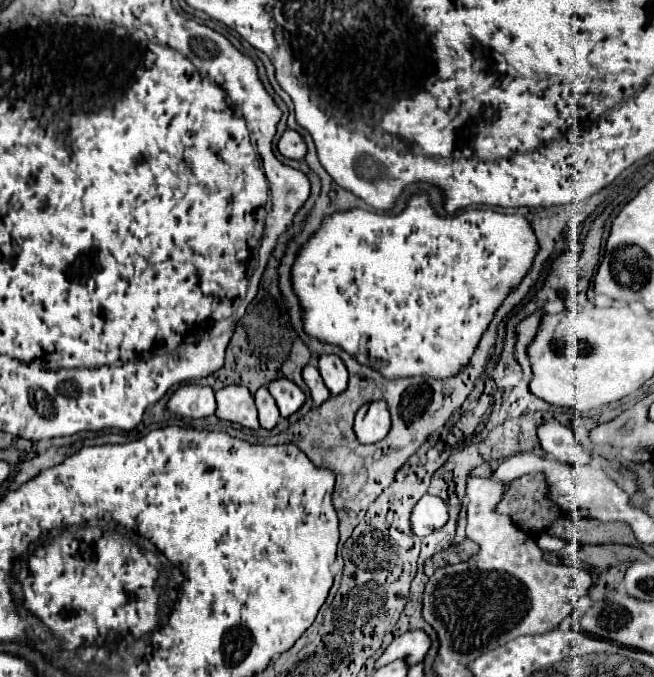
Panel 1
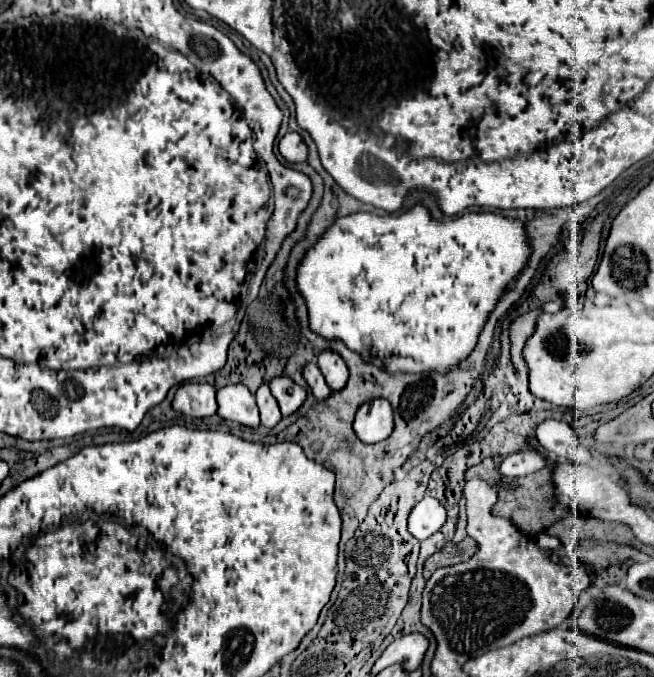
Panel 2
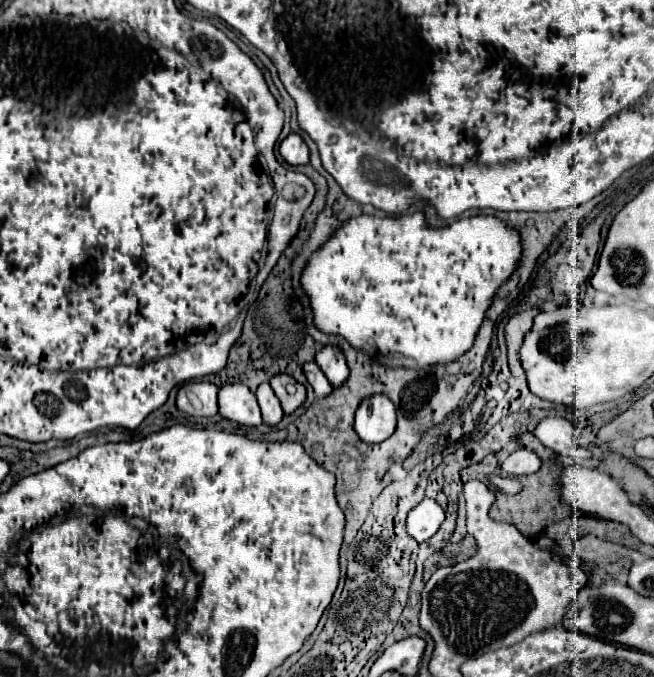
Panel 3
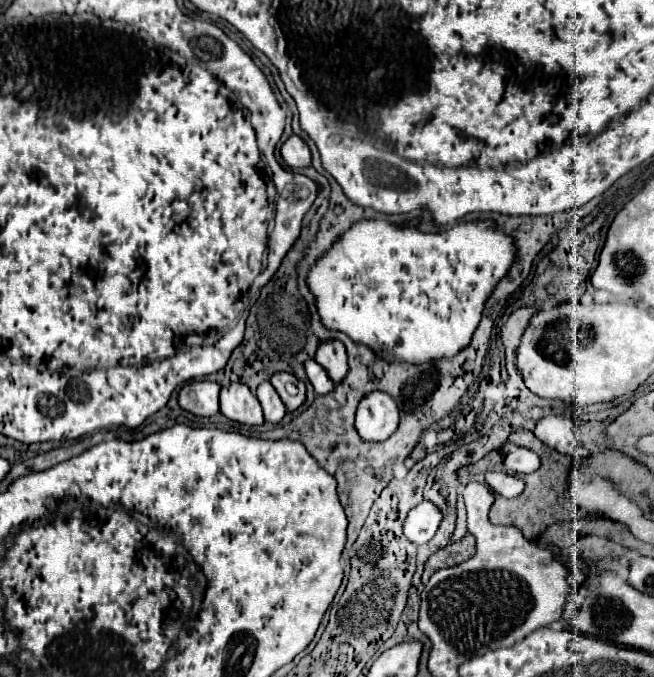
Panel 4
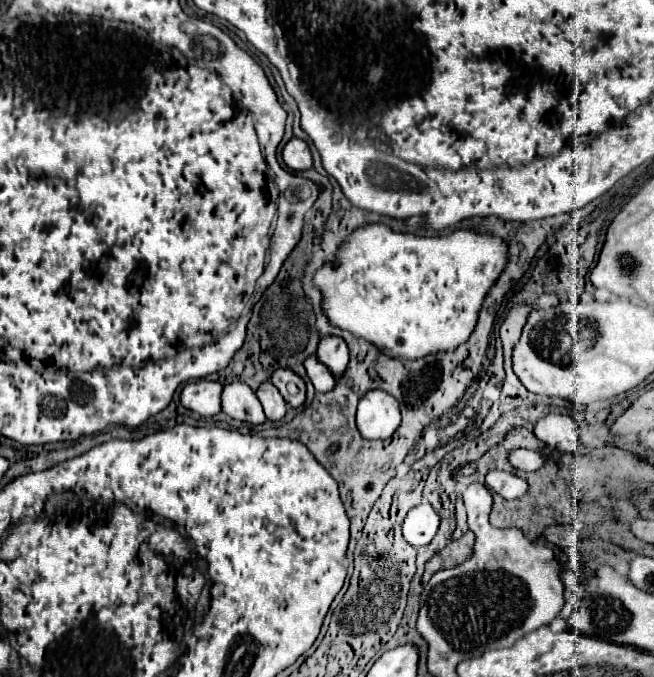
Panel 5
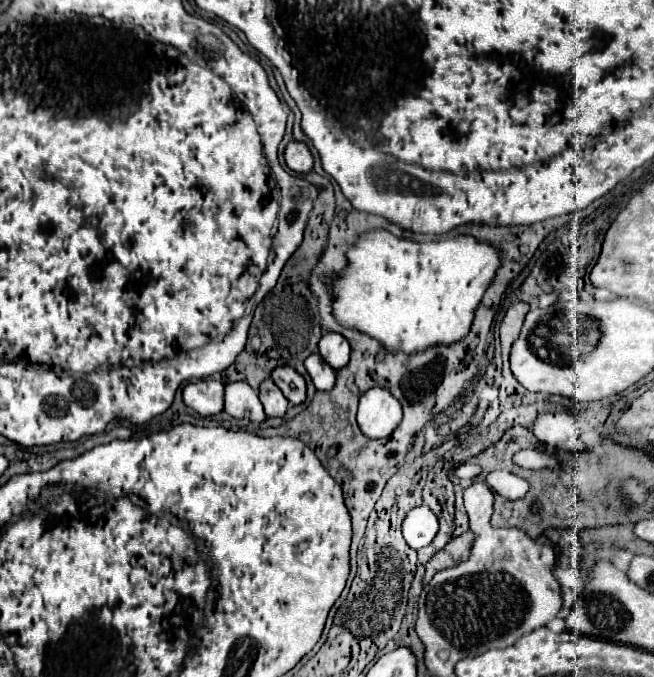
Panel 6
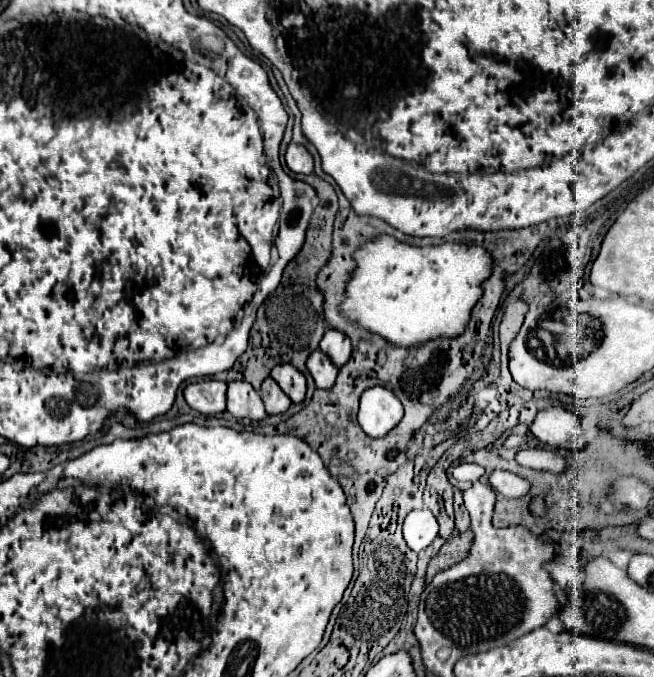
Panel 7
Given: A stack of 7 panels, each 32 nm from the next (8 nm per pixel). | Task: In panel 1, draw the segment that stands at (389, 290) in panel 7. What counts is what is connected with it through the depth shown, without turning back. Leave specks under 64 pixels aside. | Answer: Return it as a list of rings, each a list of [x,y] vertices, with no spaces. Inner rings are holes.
[[[416,194],[410,198],[406,210],[400,214],[376,214],[366,210],[354,210],[344,212],[338,216],[328,216],[324,220],[324,226],[302,246],[294,268],[292,268],[292,286],[296,296],[300,298],[300,304],[306,308],[304,314],[304,330],[310,336],[316,336],[322,342],[338,344],[346,352],[354,354],[362,364],[376,368],[380,374],[388,378],[404,378],[404,376],[432,376],[432,378],[444,378],[456,374],[462,364],[466,364],[476,350],[476,344],[480,342],[480,336],[484,334],[484,328],[488,328],[494,312],[502,304],[502,300],[508,296],[508,292],[520,284],[524,278],[524,272],[532,266],[532,256],[536,254],[536,236],[528,224],[528,220],[520,214],[500,214],[494,210],[466,210],[452,218],[440,218],[428,204],[428,198],[424,194]]]

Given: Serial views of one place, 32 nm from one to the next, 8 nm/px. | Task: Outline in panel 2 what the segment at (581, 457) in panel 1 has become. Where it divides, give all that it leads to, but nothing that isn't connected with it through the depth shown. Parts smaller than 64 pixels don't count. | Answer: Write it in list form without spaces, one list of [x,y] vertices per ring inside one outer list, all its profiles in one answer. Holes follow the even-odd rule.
[[[544,420],[536,428],[536,438],[556,458],[566,458],[574,464],[586,464],[592,458],[592,454],[578,444],[576,434],[566,420]]]

